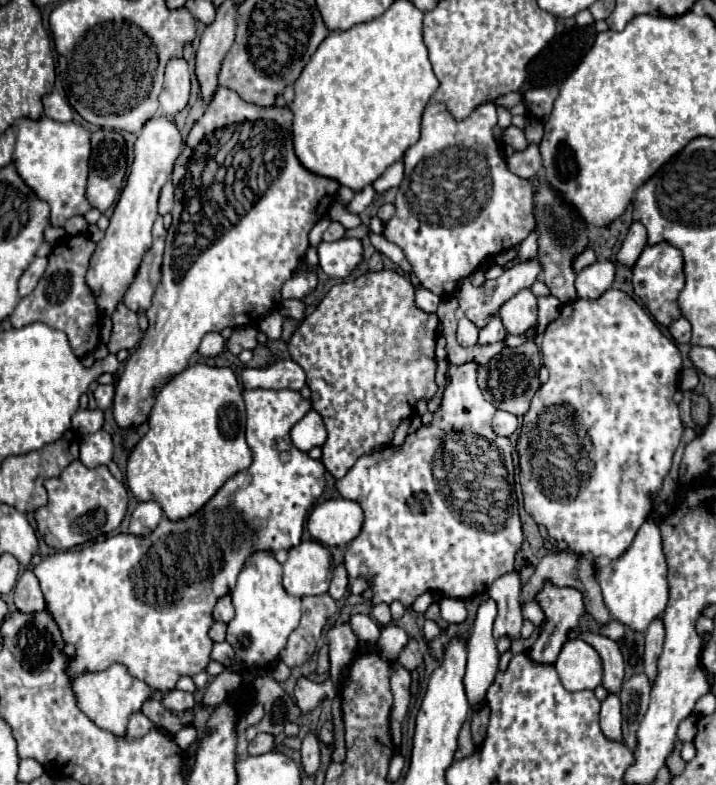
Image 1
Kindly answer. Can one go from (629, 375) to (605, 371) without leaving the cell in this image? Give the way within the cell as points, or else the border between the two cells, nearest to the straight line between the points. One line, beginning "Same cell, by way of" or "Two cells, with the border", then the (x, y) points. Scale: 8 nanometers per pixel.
Same cell, by way of (616, 391)

